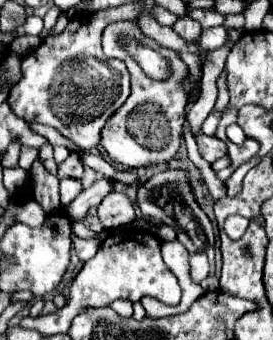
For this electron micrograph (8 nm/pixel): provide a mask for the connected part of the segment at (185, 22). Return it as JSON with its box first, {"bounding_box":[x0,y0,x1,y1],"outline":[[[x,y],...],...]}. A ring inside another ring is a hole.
{"bounding_box":[173,17,201,43],"outline":[[[179,17],[173,29],[177,32],[177,35],[182,37],[187,43],[192,42],[195,39],[199,38],[201,35],[201,25],[197,21],[193,21],[191,17]]]}

